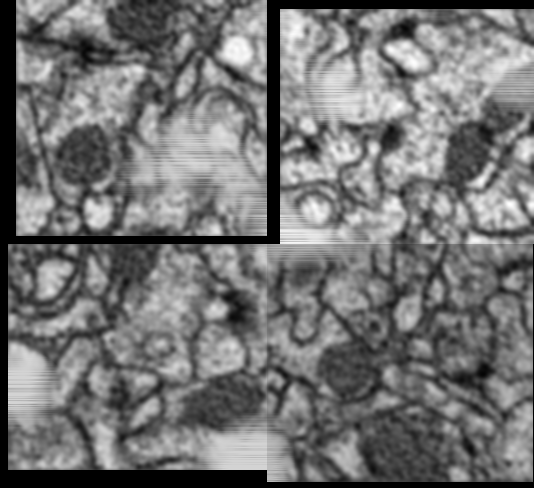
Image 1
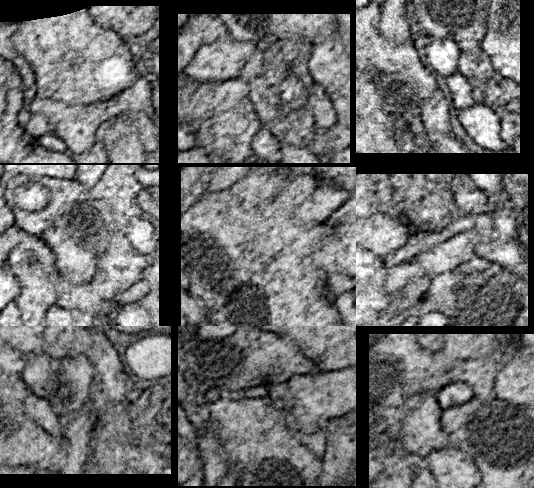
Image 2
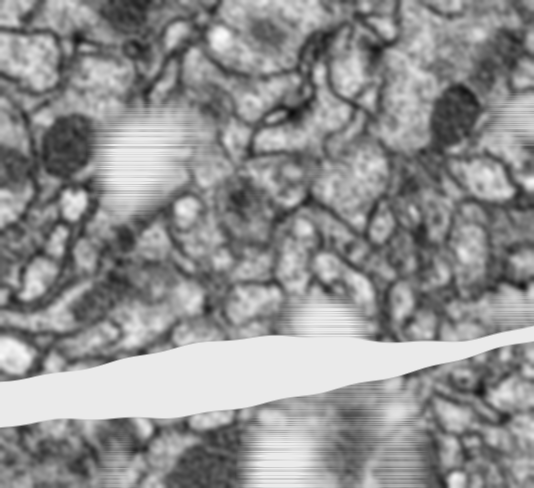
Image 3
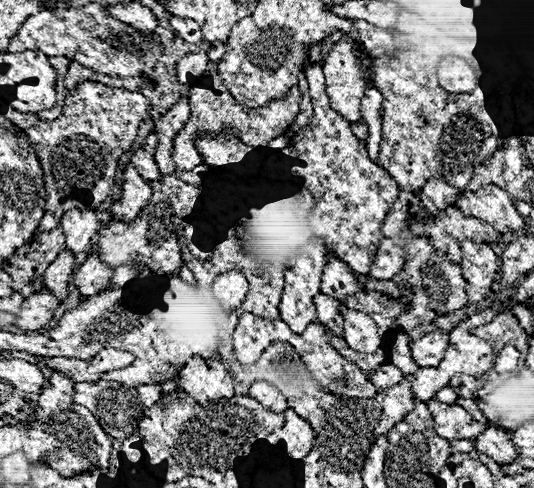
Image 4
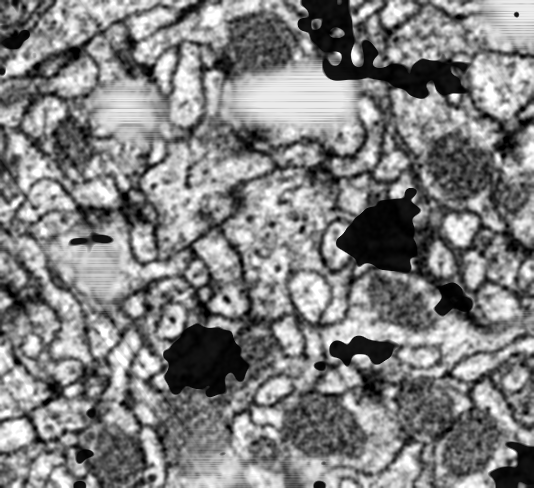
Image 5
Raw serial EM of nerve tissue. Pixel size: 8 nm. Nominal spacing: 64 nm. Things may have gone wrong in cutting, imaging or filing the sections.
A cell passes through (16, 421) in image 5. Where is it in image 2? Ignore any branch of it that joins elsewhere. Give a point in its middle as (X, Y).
(397, 277)

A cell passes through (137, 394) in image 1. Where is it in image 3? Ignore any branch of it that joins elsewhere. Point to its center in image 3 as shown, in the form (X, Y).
(146, 429)

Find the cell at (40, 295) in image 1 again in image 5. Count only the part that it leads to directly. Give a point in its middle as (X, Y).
(499, 306)

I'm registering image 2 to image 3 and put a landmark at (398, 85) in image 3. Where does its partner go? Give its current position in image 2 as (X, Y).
(305, 270)

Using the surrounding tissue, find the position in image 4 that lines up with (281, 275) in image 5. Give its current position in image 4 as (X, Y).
(254, 276)

